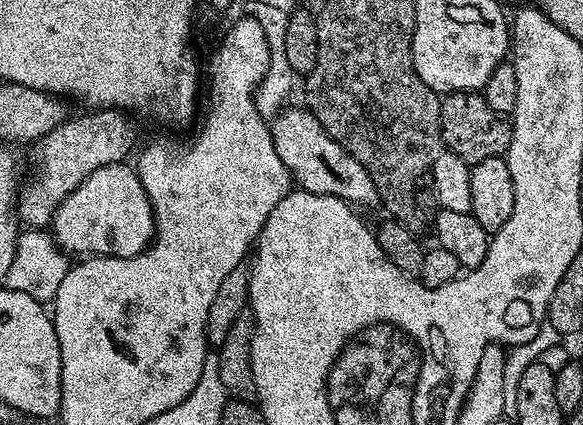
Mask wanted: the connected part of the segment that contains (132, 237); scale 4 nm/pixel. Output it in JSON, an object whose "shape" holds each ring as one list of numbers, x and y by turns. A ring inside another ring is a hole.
{"shape":[[122,162,119,164,112,164,111,166,103,166,99,170,95,170,95,174,91,174,82,182,78,188,67,196,65,201,57,207,57,213,53,215,53,222,51,225,51,235,57,242,57,247,65,254,74,254,73,252,85,252,81,254,92,254,93,256,122,256,123,258,131,258,138,256,140,252,145,251,153,242,155,235,153,230,153,206,149,202,149,196,143,190,141,180,137,177,136,167,130,166,128,163]]}

